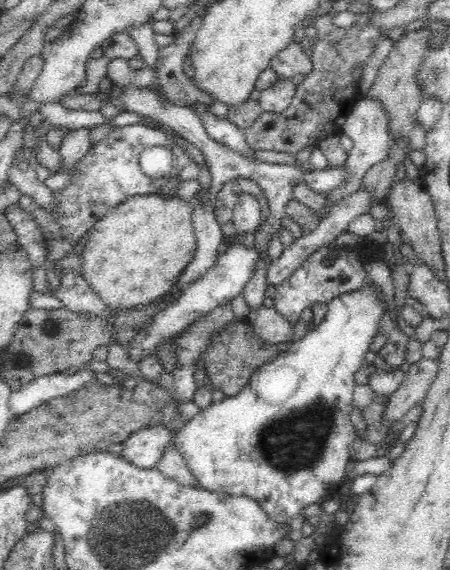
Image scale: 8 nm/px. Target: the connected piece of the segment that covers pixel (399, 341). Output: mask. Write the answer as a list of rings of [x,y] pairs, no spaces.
[[[387,311],[382,316],[379,333],[386,333],[388,340],[377,355],[384,360],[386,371],[398,370],[404,364],[405,351],[410,337],[392,324],[392,315],[390,316]]]

